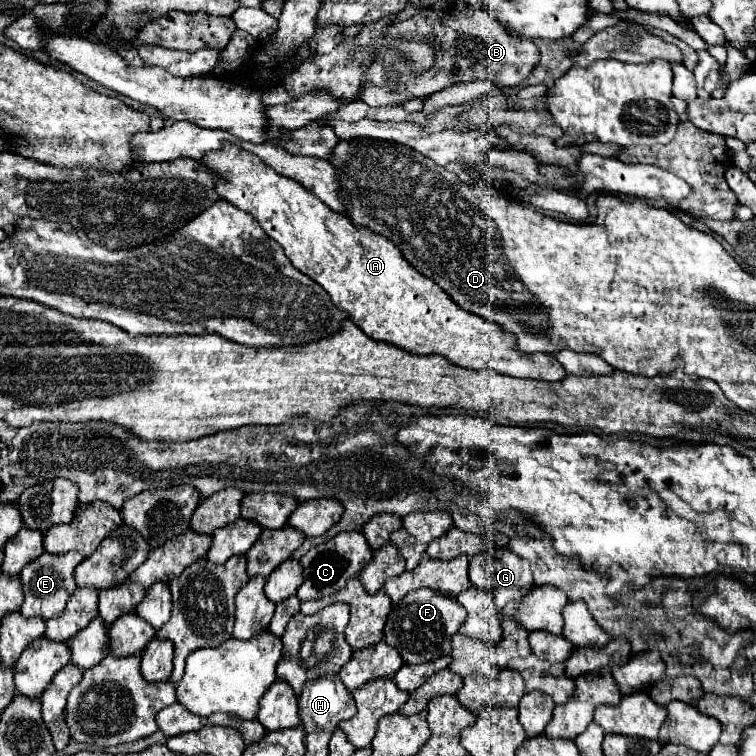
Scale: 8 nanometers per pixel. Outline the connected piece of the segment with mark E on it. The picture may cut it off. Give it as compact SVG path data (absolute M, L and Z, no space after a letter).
M44 552L38 560L30 562L20 572L20 580L22 580L22 586L24 586L24 604L22 604L20 612L26 618L40 616L44 620L54 618L54 616L60 616L62 610L66 608L66 600L76 590L76 584L74 584L74 568L82 560L84 560L84 556L80 556L78 552L68 552L68 554L62 554L62 556L52 556L48 552Z

